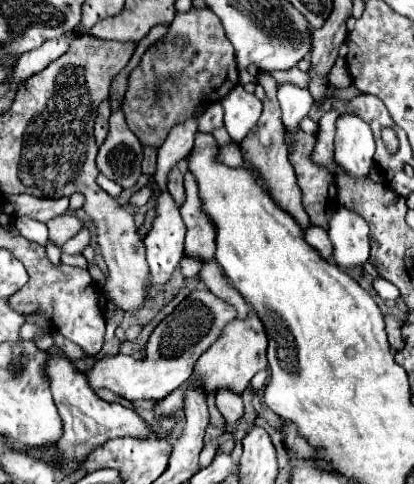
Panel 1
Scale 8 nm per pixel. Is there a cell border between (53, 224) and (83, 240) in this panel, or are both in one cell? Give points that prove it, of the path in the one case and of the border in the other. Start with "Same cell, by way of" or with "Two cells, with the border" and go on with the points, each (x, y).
Two cells, with the border (62, 248), (63, 245), (68, 240), (70, 240), (71, 237), (73, 237), (73, 235), (76, 235), (81, 232)

